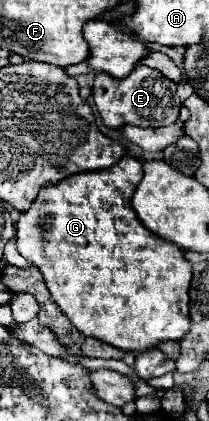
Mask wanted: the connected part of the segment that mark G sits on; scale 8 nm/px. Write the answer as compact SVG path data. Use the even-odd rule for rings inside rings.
M123 157L109 169L71 175L57 185L43 187L33 207L21 213L17 223L19 253L39 267L53 301L69 321L83 335L133 353L153 349L163 341L181 341L181 335L185 335L191 325L189 285L193 267L185 259L181 247L153 235L137 219L131 197L141 179L141 163L133 157Z

